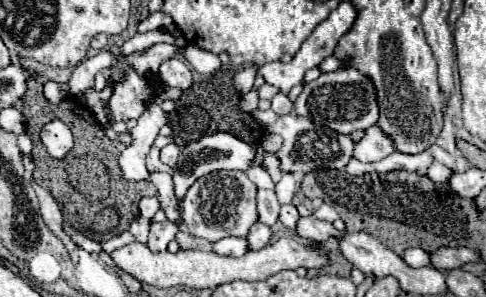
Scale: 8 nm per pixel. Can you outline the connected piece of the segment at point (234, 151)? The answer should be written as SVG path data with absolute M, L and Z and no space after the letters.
M220 131L220 133L212 133L212 135L204 135L200 137L198 141L192 141L188 145L184 145L180 149L180 157L178 157L178 163L174 167L174 175L172 175L172 181L174 181L174 195L178 201L182 201L182 197L186 195L186 191L190 189L190 185L212 173L212 171L220 171L220 169L228 169L228 171L248 171L250 167L254 165L262 165L264 163L264 155L266 155L266 149L258 143L258 145L250 145L226 131Z

